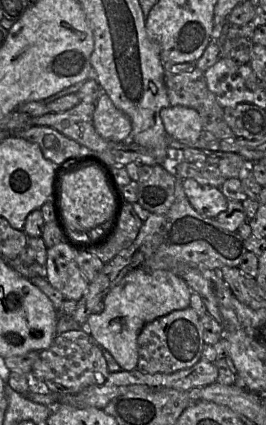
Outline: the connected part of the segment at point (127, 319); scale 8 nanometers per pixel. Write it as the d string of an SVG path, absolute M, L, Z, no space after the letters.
M137 268L129 272L103 299L104 309L99 314L91 314L85 324L95 342L114 358L122 370L132 371L137 367L137 338L141 330L151 321L166 314L189 307L193 293L186 282L172 271L149 271Z

